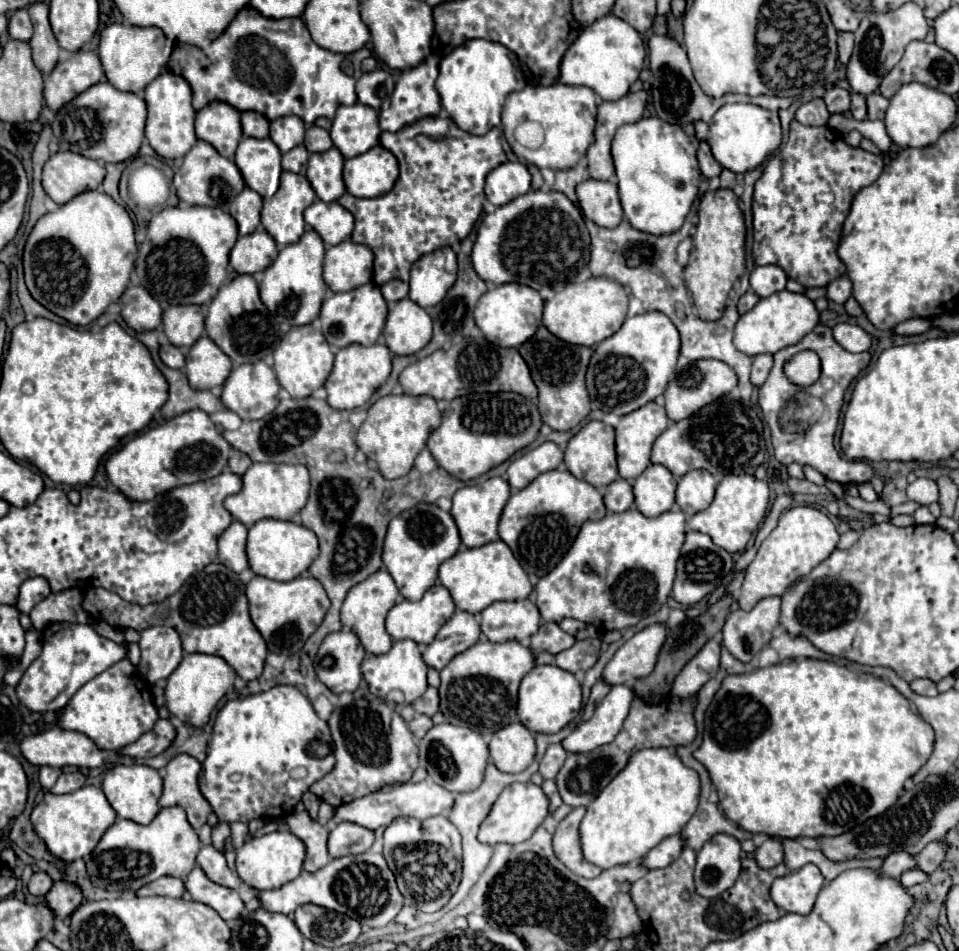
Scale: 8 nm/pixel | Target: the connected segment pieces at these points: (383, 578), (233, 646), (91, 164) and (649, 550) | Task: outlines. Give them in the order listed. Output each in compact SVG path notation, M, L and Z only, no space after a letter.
M380 568L378 572L374 572L372 576L368 576L364 582L356 584L348 592L348 596L342 604L342 624L348 630L356 632L356 636L360 638L360 642L364 644L368 654L384 654L390 650L392 638L384 628L384 620L386 620L386 614L390 612L390 608L396 604L398 596L400 596L400 592L386 568Z
M208 564L202 572L190 576L184 586L164 602L138 606L122 600L116 592L110 592L106 588L90 588L84 596L82 606L92 620L102 620L118 630L132 628L136 632L142 632L150 626L172 626L178 630L182 648L186 652L216 654L224 658L242 680L256 680L264 670L268 650L264 638L250 620L244 582L236 572L224 568L222 564Z
M58 152L44 164L42 186L56 204L66 204L82 192L102 186L104 166L74 152Z
M632 506L626 512L608 512L602 520L584 522L564 560L536 584L540 616L546 622L576 618L596 626L598 632L636 626L668 600L684 538L686 516L682 510L648 518Z

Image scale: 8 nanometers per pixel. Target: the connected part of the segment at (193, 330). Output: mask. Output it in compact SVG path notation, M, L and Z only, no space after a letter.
M172 306L164 312L164 334L174 346L192 346L204 332L204 314L200 306Z

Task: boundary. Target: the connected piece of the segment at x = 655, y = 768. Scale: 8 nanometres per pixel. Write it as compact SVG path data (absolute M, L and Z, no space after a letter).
M646 748L632 756L628 768L620 772L600 796L588 806L580 824L584 858L600 868L620 864L640 864L664 838L680 834L698 808L698 772L684 766L674 748Z

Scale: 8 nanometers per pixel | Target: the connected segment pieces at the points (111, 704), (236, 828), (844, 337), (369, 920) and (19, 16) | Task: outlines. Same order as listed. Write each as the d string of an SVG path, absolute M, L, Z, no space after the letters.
M120 660L90 682L86 682L66 704L58 726L62 730L84 732L96 740L100 748L124 748L146 734L158 720L158 710L152 702L150 686L136 676L136 668L128 660Z
M232 822L230 824L230 838L232 838L232 848L238 848L246 842L248 836L248 822Z
M838 324L838 326L834 326L834 338L848 352L866 352L872 346L870 334L856 324Z
M376 852L334 858L330 864L326 864L318 872L312 872L312 874L302 872L292 882L274 890L260 890L256 892L256 896L268 912L292 914L298 906L316 904L316 906L352 916L360 920L360 924L372 926L372 928L386 926L390 920L394 920L394 916L404 906L404 898L400 896L396 888L396 878L392 870L388 868L384 856Z
M24 8L16 10L12 14L10 24L8 24L8 34L10 34L10 38L24 40L24 42L28 42L32 38L32 22L30 22L30 16Z

